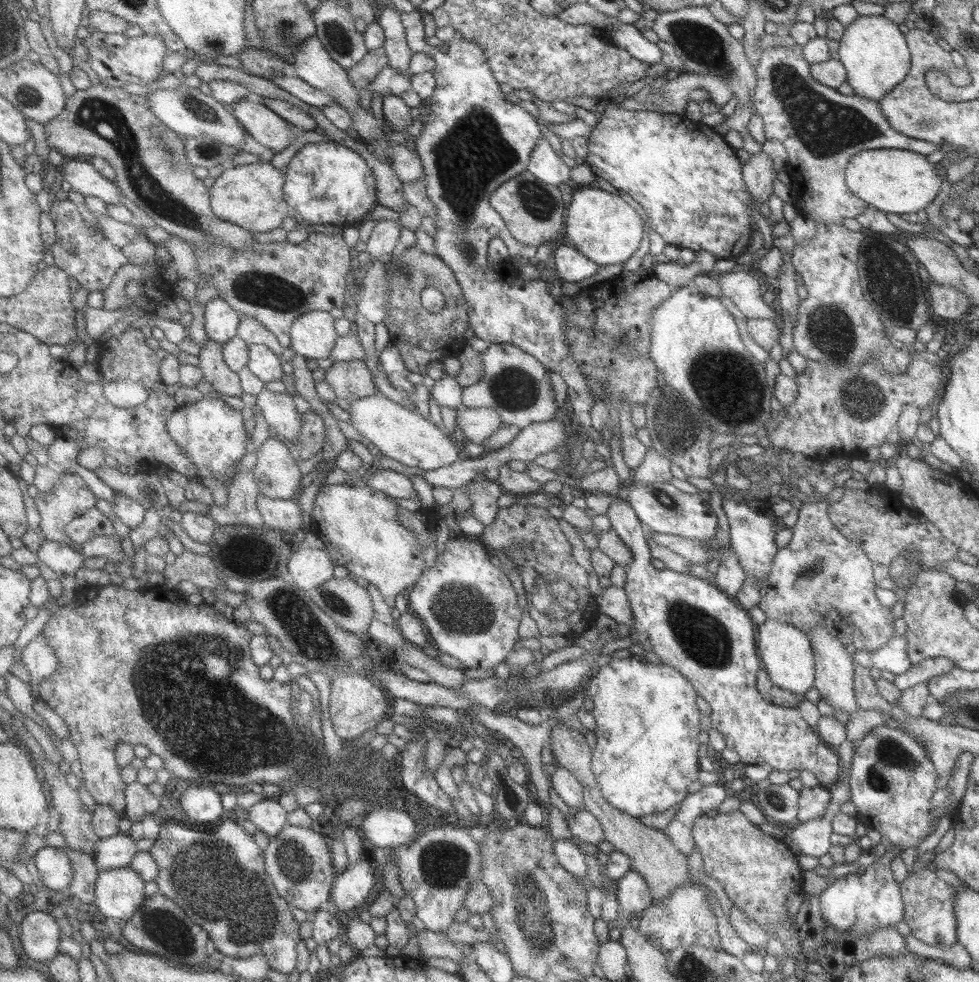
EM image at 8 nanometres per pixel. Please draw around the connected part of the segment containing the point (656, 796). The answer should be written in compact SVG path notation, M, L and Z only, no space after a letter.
M631 657L605 659L598 664L585 683L585 697L593 703L593 732L597 742L591 749L589 770L597 782L599 793L613 808L638 819L663 812L678 805L687 796L687 787L697 781L700 767L697 757L697 733L700 713L695 704L697 692L677 670Z

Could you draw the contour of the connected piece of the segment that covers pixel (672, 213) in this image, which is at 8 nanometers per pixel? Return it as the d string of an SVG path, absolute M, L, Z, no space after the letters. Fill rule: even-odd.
M607 103L601 107L598 113L598 121L591 129L591 133L587 138L587 156L585 156L584 164L589 166L594 176L600 177L609 183L614 189L621 190L625 194L629 194L633 201L644 209L645 215L648 217L649 227L655 232L667 245L676 246L678 249L687 248L692 252L705 250L717 259L734 259L741 255L747 246L756 237L760 238L760 234L756 229L756 225L749 210L755 209L751 196L745 193L745 186L741 180L741 162L737 159L736 152L725 143L720 130L714 130L711 127L703 125L701 122L690 121L683 114L677 113L657 113L654 111L639 110L630 111L623 108L617 108L615 104Z

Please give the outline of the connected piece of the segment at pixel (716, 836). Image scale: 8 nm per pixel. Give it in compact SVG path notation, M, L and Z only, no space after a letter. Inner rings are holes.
M738 810L698 816L691 828L705 874L719 882L732 904L765 930L768 938L776 934L783 950L797 952L800 944L785 907L789 894L799 890L802 884L803 871L795 854L782 841L753 826Z

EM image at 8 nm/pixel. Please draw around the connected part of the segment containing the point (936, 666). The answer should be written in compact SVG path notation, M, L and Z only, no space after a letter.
M941 657L925 658L918 664L913 664L903 674L895 676L892 684L897 690L905 690L915 687L921 682L927 682L929 678L937 676L937 674L945 674L945 672L951 672L953 670L953 663L947 659Z

